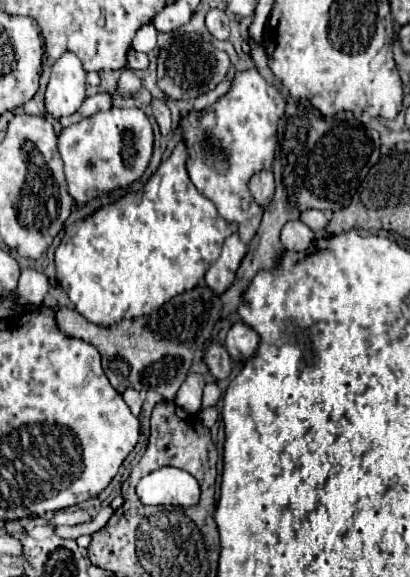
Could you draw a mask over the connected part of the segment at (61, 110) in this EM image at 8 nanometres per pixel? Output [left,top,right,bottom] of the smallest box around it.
[45,52,85,118]

